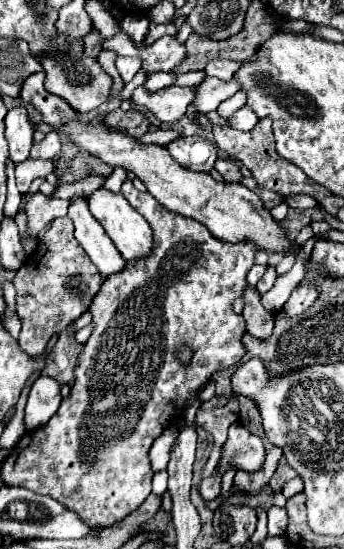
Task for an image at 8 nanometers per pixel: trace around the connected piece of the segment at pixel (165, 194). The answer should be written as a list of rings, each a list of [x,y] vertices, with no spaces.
[[[43,71],[33,73],[21,89],[21,99],[27,103],[33,103],[41,111],[45,123],[53,125],[57,131],[67,131],[71,141],[79,149],[89,151],[91,155],[99,157],[111,167],[119,165],[119,167],[125,167],[127,171],[133,171],[135,177],[139,177],[147,185],[147,191],[161,205],[165,205],[167,209],[175,213],[201,221],[209,229],[209,233],[213,233],[221,241],[255,243],[259,251],[275,251],[275,253],[285,253],[285,255],[293,253],[295,257],[299,257],[303,247],[287,239],[285,229],[271,217],[271,213],[263,207],[263,201],[251,189],[239,183],[219,183],[209,173],[189,171],[181,167],[177,161],[173,161],[169,151],[165,151],[165,147],[161,145],[141,145],[133,137],[125,135],[123,131],[109,129],[103,123],[93,127],[91,123],[77,121],[75,111],[69,107],[69,103],[45,91],[43,79],[45,79]]]

